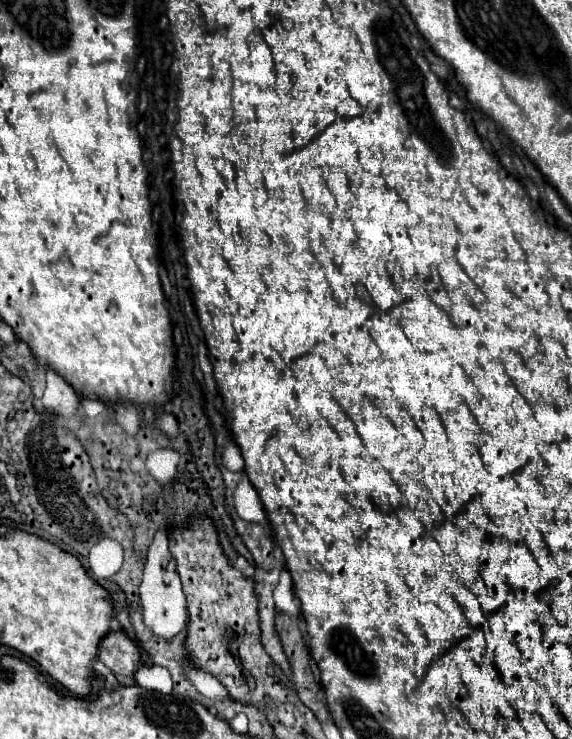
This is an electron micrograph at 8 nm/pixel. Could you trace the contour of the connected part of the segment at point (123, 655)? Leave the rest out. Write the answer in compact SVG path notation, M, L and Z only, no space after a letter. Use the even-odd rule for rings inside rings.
M107 632L99 642L97 660L103 662L113 674L133 676L141 654L137 644L123 632Z

